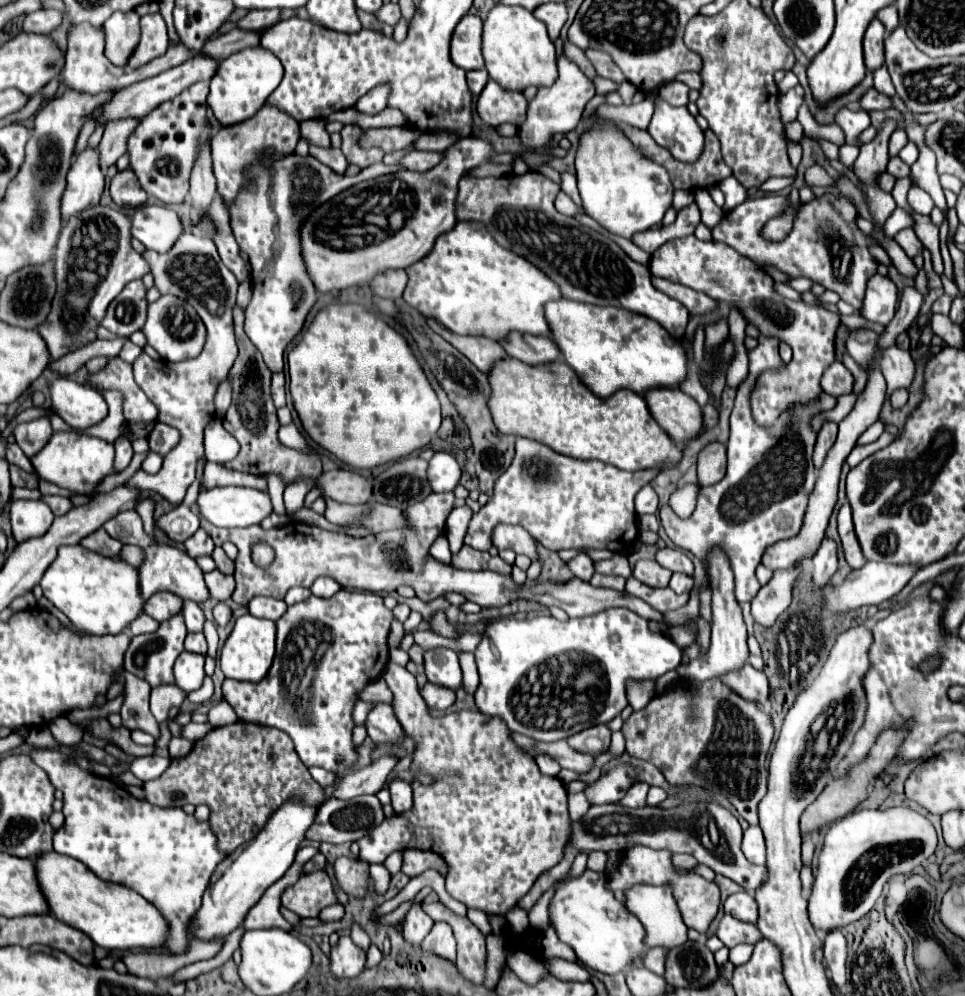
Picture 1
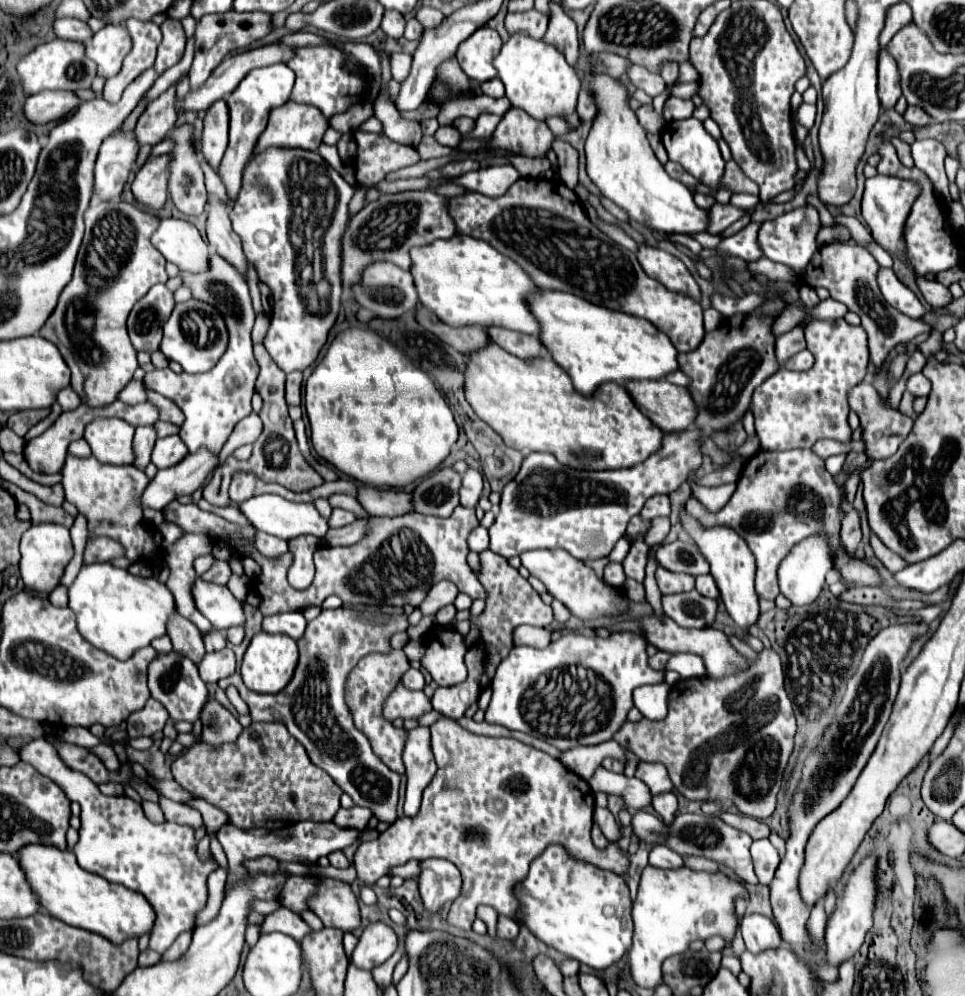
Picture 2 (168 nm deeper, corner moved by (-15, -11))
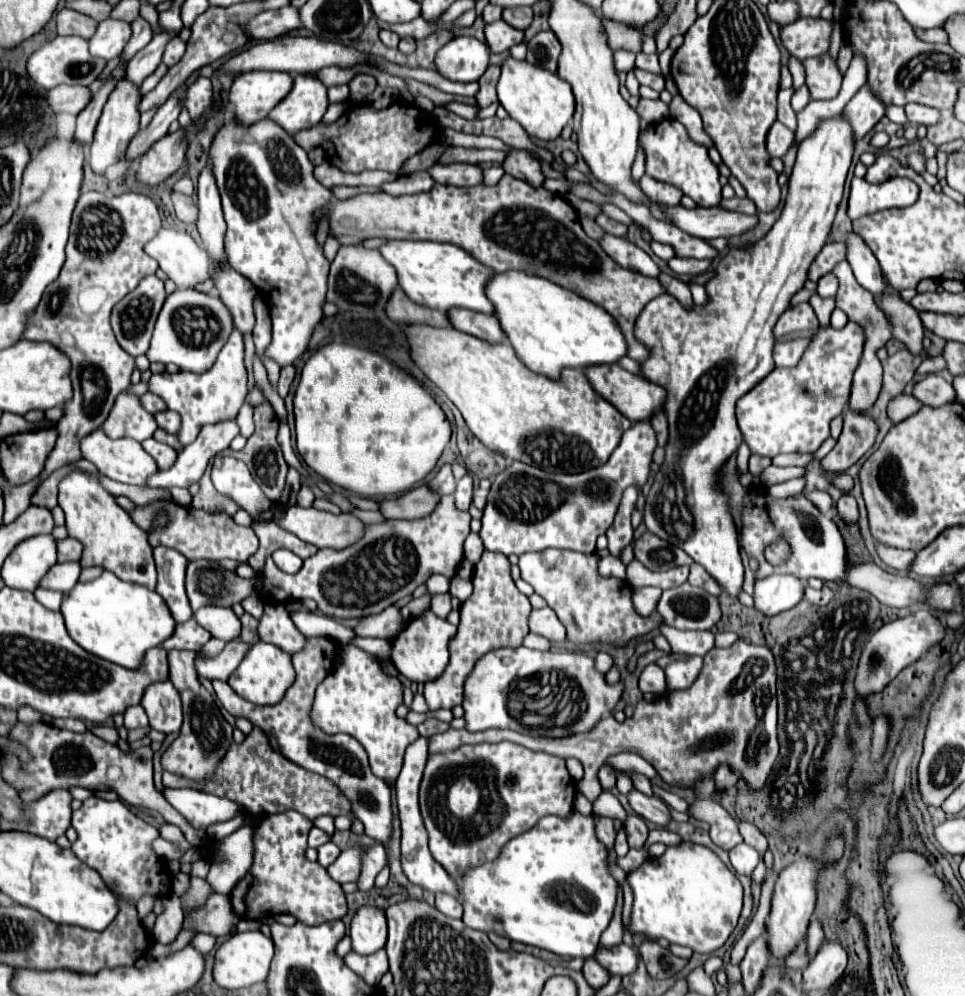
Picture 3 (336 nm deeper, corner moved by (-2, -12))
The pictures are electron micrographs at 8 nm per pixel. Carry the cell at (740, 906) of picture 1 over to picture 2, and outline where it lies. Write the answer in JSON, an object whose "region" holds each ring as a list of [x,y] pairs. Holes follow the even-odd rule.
{"region":[[[747,913],[741,919],[741,935],[745,939],[745,945],[749,951],[763,951],[767,947],[779,947],[781,937],[775,927],[775,923],[769,917]]]}

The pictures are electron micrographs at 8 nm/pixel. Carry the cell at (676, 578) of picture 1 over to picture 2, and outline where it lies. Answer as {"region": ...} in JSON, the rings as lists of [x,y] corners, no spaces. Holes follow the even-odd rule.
{"region":[[[699,575],[697,577],[697,583],[695,583],[695,589],[703,595],[703,597],[711,597],[711,599],[717,599],[719,597],[719,589],[715,585],[715,579],[711,575]]]}

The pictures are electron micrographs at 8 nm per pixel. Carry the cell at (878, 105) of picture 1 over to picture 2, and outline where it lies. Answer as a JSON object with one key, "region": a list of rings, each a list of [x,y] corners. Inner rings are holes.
{"region":[[[907,107],[907,111],[903,113],[903,119],[909,123],[909,125],[915,125],[915,127],[923,127],[931,121],[929,115],[925,115],[925,111],[921,107]]]}

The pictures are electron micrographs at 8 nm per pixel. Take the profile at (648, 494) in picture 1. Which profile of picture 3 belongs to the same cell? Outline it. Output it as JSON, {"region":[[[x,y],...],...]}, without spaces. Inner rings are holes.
{"region":[[[634,486],[626,488],[624,494],[622,494],[622,500],[620,500],[614,524],[606,532],[606,536],[608,536],[608,550],[614,556],[620,556],[620,550],[626,544],[632,542],[632,532],[634,530],[632,530],[632,524],[630,524],[630,514],[632,514],[632,508],[634,508],[636,500],[638,500],[636,488]]]}

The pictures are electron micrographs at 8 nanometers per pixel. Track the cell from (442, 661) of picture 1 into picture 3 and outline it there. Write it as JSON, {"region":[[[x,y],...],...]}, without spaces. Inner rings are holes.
{"region":[[[426,608],[418,618],[410,620],[404,630],[392,640],[392,662],[398,672],[412,682],[430,682],[444,672],[448,664],[448,642],[454,638],[456,626],[438,618],[430,608]]]}

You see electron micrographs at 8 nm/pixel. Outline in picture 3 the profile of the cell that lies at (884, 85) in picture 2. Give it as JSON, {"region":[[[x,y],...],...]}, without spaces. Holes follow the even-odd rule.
{"region":[[[862,86],[842,110],[842,118],[850,124],[854,140],[864,138],[880,122],[882,116],[884,116],[882,102],[866,86]]]}

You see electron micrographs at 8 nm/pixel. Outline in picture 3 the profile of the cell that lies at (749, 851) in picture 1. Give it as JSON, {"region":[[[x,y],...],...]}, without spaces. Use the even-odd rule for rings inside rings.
{"region":[[[742,842],[742,844],[738,844],[730,850],[730,864],[734,866],[734,870],[738,874],[750,876],[752,870],[756,868],[756,864],[758,864],[758,852],[752,846]]]}

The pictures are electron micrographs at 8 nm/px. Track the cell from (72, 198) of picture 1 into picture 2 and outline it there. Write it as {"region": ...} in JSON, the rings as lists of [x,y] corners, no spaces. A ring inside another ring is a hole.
{"region":[[[117,131],[117,135],[103,141],[99,157],[95,161],[95,185],[93,195],[101,201],[119,197],[129,171],[137,159],[137,143],[133,133]]]}

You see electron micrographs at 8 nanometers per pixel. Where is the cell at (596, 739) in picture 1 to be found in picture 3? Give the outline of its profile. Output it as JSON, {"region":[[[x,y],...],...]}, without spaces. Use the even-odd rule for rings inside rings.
{"region":[[[602,766],[600,772],[598,772],[598,776],[600,776],[600,782],[602,782],[602,786],[604,786],[606,790],[616,786],[616,770],[614,770],[614,768],[610,768],[610,766]]]}

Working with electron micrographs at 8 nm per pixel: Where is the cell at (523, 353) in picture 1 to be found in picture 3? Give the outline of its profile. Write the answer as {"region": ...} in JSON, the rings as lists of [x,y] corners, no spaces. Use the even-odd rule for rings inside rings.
{"region":[[[450,308],[446,314],[450,316],[450,324],[456,330],[476,336],[480,340],[486,340],[490,344],[498,344],[506,338],[494,316],[488,316],[482,312],[472,312],[466,308]]]}

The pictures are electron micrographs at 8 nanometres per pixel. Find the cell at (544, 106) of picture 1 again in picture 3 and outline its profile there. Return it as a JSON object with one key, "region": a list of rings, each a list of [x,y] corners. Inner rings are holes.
{"region":[[[616,50],[614,60],[616,60],[616,70],[618,72],[628,72],[634,68],[634,58],[636,54],[630,50]]]}

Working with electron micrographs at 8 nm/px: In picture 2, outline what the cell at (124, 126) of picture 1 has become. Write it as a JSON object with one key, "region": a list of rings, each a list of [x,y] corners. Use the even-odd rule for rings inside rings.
{"region":[[[175,85],[167,89],[161,97],[151,101],[147,109],[141,113],[137,127],[135,127],[135,139],[139,147],[143,145],[157,145],[167,137],[167,131],[175,125],[177,113],[175,113]]]}

